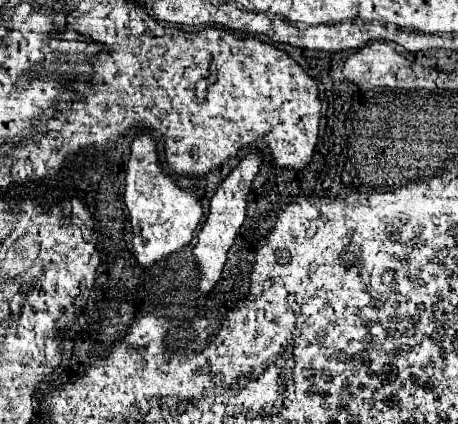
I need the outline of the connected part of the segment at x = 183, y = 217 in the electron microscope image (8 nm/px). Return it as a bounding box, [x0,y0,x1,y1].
[125,131,203,267]

